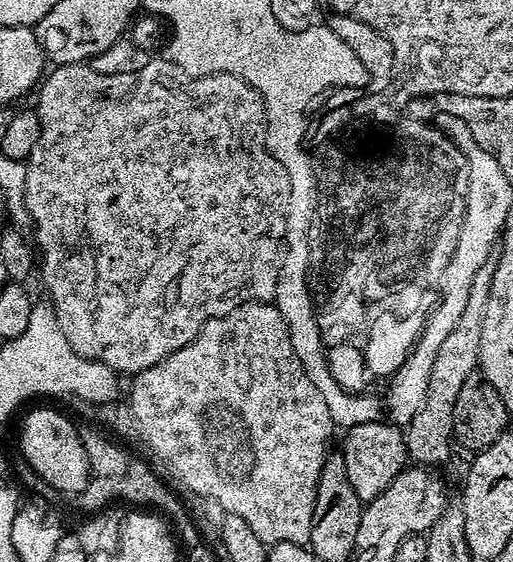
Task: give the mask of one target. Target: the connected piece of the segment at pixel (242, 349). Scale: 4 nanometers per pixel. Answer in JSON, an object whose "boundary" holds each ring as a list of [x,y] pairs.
{"boundary":[[[246,302],[220,318],[210,318],[201,328],[201,332],[189,344],[173,352],[163,362],[153,364],[153,368],[142,370],[134,375],[131,386],[129,405],[135,417],[137,430],[143,433],[147,446],[159,457],[159,462],[187,489],[191,494],[199,494],[205,500],[216,502],[220,511],[241,516],[257,536],[268,544],[288,542],[298,546],[307,546],[311,541],[311,525],[315,515],[315,497],[317,496],[317,480],[321,476],[323,461],[327,459],[331,442],[331,433],[337,430],[333,416],[329,412],[329,404],[325,404],[325,396],[317,392],[317,384],[309,380],[301,360],[297,360],[297,352],[293,352],[293,344],[289,340],[289,328],[285,328],[285,320],[281,320],[281,312],[271,302]]]}

